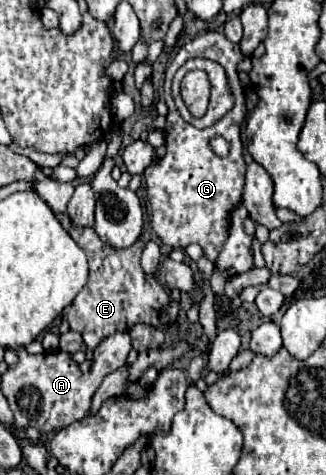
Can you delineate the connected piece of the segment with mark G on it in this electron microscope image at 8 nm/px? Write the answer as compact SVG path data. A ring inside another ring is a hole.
M217 32L201 34L201 36L193 38L191 42L187 42L177 52L173 62L167 66L167 76L165 76L165 102L169 106L167 126L165 126L167 154L165 154L165 158L157 160L157 164L153 164L145 170L147 196L151 202L151 224L153 224L155 234L163 240L163 244L167 244L171 248L185 248L195 242L203 248L203 252L213 262L215 262L223 242L227 240L227 234L229 234L227 216L241 202L243 182L245 182L241 124L245 120L247 106L245 106L245 94L243 94L239 74L237 74L241 60L243 60L243 54L241 54L239 46L229 42L223 34L217 34ZM191 58L209 58L209 60L223 64L227 70L227 76L229 76L233 96L235 96L235 108L231 112L227 112L227 116L223 120L219 120L217 124L213 124L211 128L205 128L205 130L199 130L181 118L181 114L171 98L171 90L169 90L169 82L173 80L175 72ZM213 136L223 136L227 140L227 144L229 144L227 158L221 158L211 150L209 140Z

